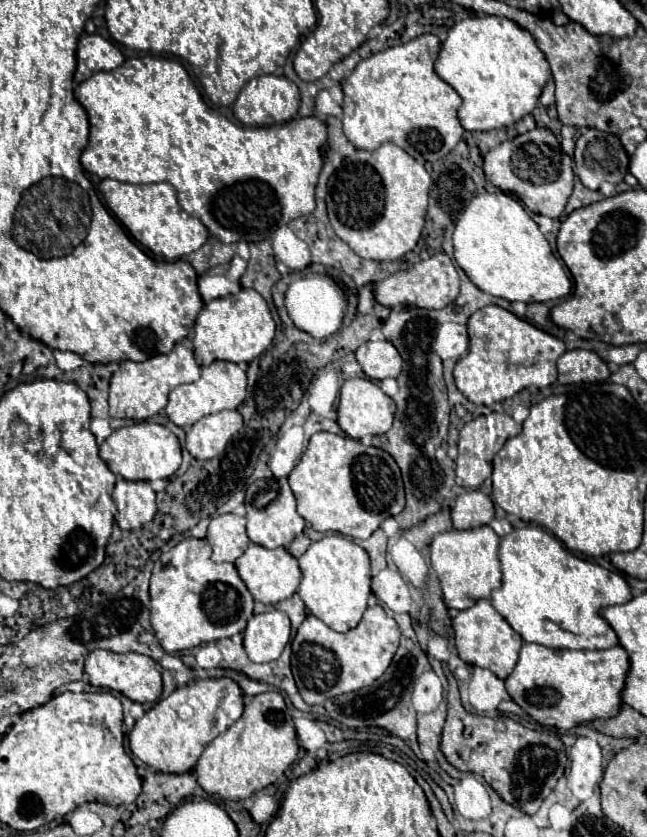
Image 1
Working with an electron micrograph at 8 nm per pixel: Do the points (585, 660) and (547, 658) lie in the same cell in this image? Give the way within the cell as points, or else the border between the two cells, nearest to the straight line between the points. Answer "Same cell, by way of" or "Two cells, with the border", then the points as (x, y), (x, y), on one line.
Same cell, by way of (558, 660)

